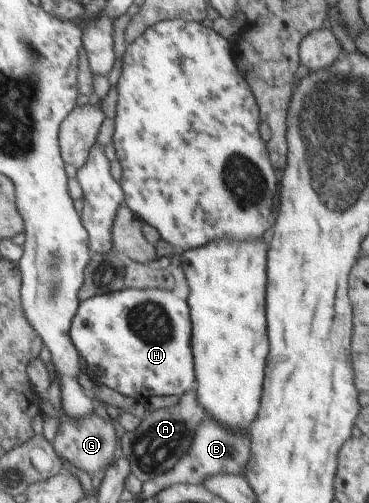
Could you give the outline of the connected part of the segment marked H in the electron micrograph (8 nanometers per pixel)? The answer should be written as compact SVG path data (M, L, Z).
M123 286L118 291L83 300L69 335L85 360L90 383L144 404L157 394L181 397L183 392L196 388L191 329L186 300L171 291Z

